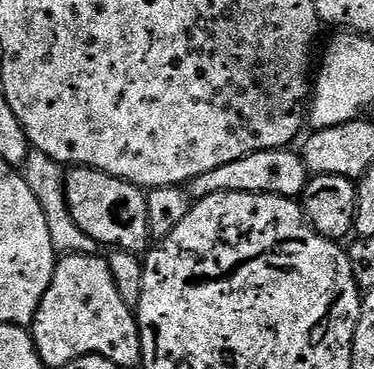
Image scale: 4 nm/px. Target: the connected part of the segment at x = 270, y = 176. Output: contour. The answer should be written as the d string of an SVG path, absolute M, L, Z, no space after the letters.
M287 147L258 150L254 154L246 154L246 158L238 158L238 162L226 162L226 166L217 166L214 170L206 170L206 174L198 174L198 178L188 181L186 191L193 201L210 198L214 194L223 192L270 194L296 200L303 197L310 173L304 165L303 155L299 151L292 151L291 147Z

